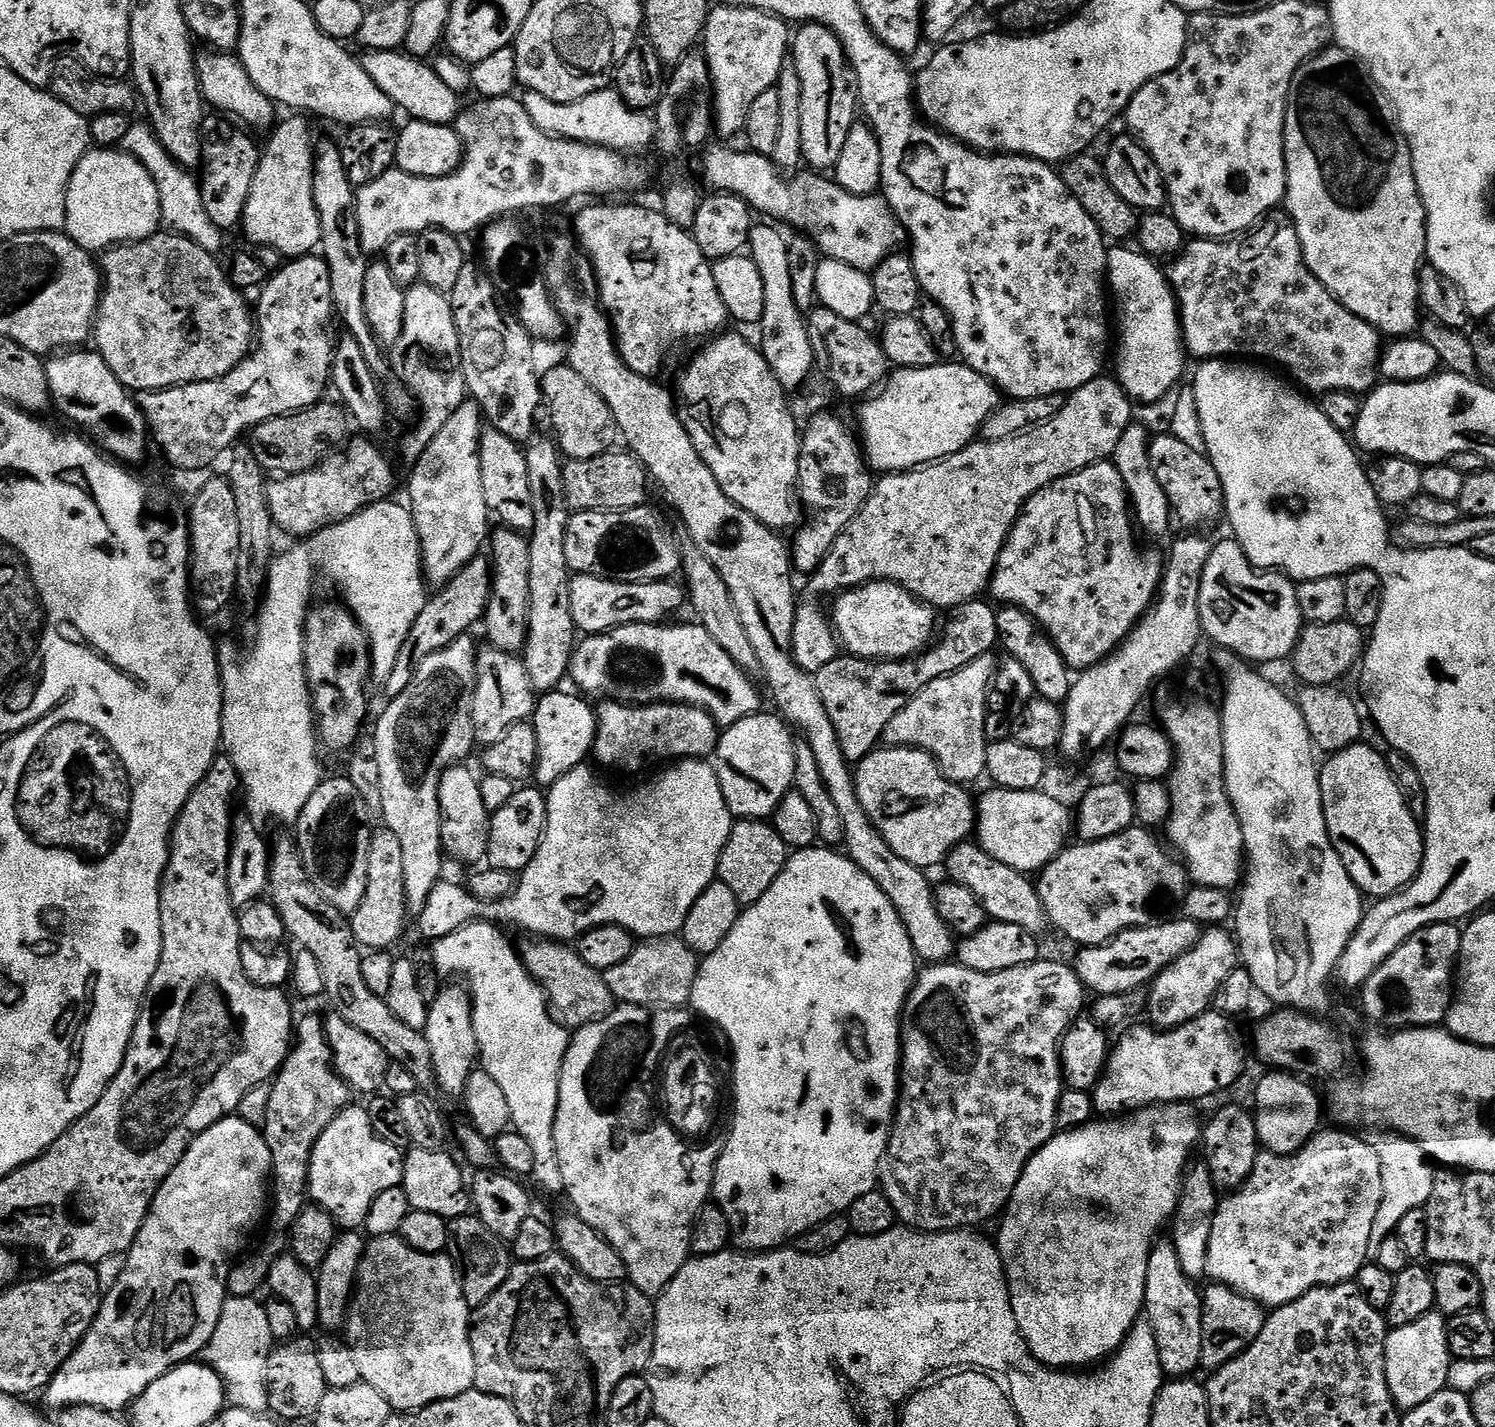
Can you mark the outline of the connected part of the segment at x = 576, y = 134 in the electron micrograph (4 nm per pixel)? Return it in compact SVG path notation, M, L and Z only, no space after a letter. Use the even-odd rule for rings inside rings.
M611 87L590 94L586 98L578 98L578 102L550 102L550 98L542 98L542 94L525 91L522 99L526 106L526 114L534 118L534 122L544 132L552 136L560 136L563 140L577 140L583 144L601 144L604 148L627 150L632 154L640 154L644 147L654 140L654 120L643 111L634 110L620 97L619 92Z

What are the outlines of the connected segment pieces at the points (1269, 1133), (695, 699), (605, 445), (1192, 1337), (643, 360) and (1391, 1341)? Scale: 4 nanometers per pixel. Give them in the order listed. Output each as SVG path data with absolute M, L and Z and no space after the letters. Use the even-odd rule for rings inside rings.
M1272 1070L1264 1075L1268 1076L1262 1077L1256 1084L1256 1108L1254 1107L1254 1115L1256 1118L1258 1138L1260 1139L1261 1145L1267 1151L1289 1156L1297 1152L1307 1140L1311 1140L1317 1132L1321 1131L1320 1104L1322 1108L1322 1100L1321 1097L1320 1100L1316 1097L1316 1092L1311 1088L1311 1086L1313 1087L1311 1083L1305 1082L1295 1074Z
M691 622L692 624L676 624L673 626L673 628L664 628L668 626L661 626L660 624L627 624L626 626L618 626L617 628L610 629L609 632L597 632L595 634L588 634L583 637L577 643L576 647L572 650L572 666L570 669L570 680L573 680L574 683L577 684L579 691L581 693L587 694L589 697L592 696L600 696L599 698L603 698L604 700L615 700L621 704L630 704L633 706L639 706L641 704L663 704L665 702L669 704L689 704L690 706L694 706L695 708L701 708L703 712L709 712L709 714L712 715L712 721L715 722L717 726L719 726L721 729L729 728L732 724L737 724L739 720L742 718L746 718L747 716L754 716L757 715L761 711L760 708L760 692L758 689L756 689L756 684L751 675L749 673L744 672L741 670L740 667L734 662L734 658L730 658L730 654L726 654L726 650L722 650L722 646L718 646L718 642L714 642L714 638L710 638L710 634L706 631L706 629L700 625L699 622Z
M560 362L553 368L543 369L540 376L540 394L546 405L546 412L552 415L554 439L563 455L568 460L585 460L598 458L604 452L613 451L615 440L618 440L616 419L606 406L602 394L578 374L568 363Z
M1171 1242L1153 1243L1150 1260L1146 1262L1146 1298L1143 1315L1146 1323L1154 1330L1154 1342L1158 1342L1158 1362L1162 1362L1162 1370L1168 1378L1188 1378L1192 1371L1200 1368L1202 1358L1202 1292L1194 1281L1182 1270L1182 1262L1178 1262L1178 1250Z
M596 202L593 208L584 208L576 216L576 229L574 235L581 248L588 254L588 259L592 261L593 268L596 269L596 284L600 288L600 302L612 325L612 331L616 338L616 349L620 351L620 356L634 370L634 374L642 374L649 378L659 377L659 372L664 368L664 352L672 352L679 344L692 344L695 340L699 342L707 341L717 334L725 331L730 317L726 310L726 302L722 302L722 294L718 294L718 285L714 282L712 273L713 261L707 260L698 250L698 242L692 236L691 231L686 228L680 228L672 223L663 211L652 208L635 208L634 205L620 204L615 208L612 202Z
M1439 1311L1389 1331L1384 1343L1384 1361L1386 1362L1386 1382L1396 1407L1401 1410L1422 1406L1434 1394L1448 1388L1448 1375L1452 1365L1452 1351L1448 1345L1448 1321Z

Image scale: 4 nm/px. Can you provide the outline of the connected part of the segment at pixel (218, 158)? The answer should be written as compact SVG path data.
M228 136L217 144L203 145L202 167L198 172L202 203L205 206L206 217L221 230L228 230L235 224L237 227L243 221L261 151L261 145L256 145L248 136Z

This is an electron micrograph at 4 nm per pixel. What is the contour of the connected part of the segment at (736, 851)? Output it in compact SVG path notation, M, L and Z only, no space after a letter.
M737 819L730 830L730 838L726 838L726 846L720 855L716 867L719 883L728 887L734 898L738 898L741 906L758 902L770 886L774 886L774 878L782 874L786 866L790 849L786 842L782 842L778 830L774 830L771 823L762 820Z

